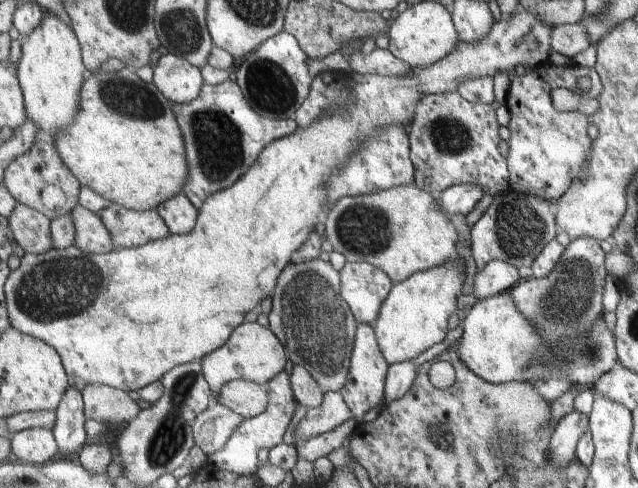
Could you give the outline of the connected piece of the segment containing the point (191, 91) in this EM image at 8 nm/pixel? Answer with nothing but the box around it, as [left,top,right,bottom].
[153,52,205,103]

